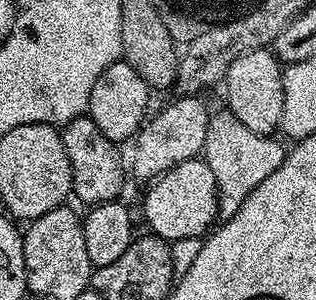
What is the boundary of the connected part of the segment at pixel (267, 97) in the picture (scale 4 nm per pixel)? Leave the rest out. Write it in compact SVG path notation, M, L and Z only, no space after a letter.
M264 47L245 52L232 61L223 80L227 109L234 119L243 121L247 129L266 137L274 134L273 130L281 127L284 109L283 67L276 54Z

